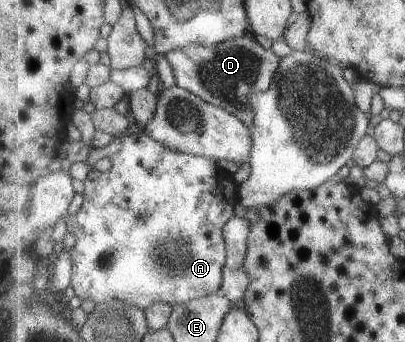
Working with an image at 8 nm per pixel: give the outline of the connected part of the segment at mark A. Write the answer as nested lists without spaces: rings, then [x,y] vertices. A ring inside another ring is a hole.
[[[145,130],[137,133],[129,132],[129,134],[116,137],[105,148],[92,148],[86,161],[89,168],[91,168],[91,172],[83,182],[83,203],[75,215],[67,217],[66,222],[69,243],[68,253],[73,261],[71,286],[81,301],[91,300],[98,306],[121,300],[121,302],[127,302],[131,306],[137,306],[137,308],[145,310],[156,302],[164,302],[175,306],[175,304],[203,298],[208,294],[220,293],[221,284],[223,284],[224,266],[228,259],[228,249],[224,237],[225,224],[235,216],[234,207],[239,204],[240,191],[240,186],[221,168],[221,162],[213,160],[213,158],[170,150],[165,144],[151,138]],[[103,158],[108,158],[112,163],[110,169],[105,172],[94,170],[93,165],[95,162],[99,162]]]

